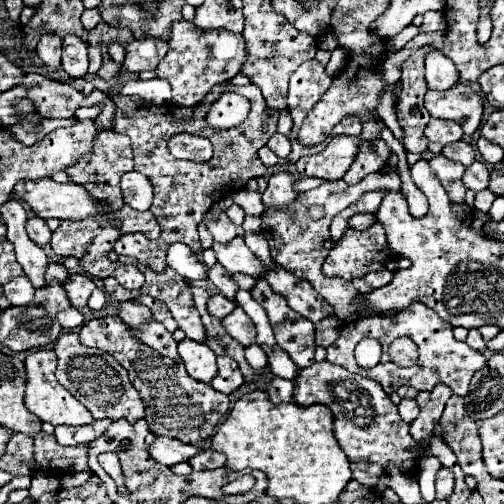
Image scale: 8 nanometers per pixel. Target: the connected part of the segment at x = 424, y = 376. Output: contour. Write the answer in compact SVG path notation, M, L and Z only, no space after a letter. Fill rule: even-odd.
M411 303L407 309L399 311L397 315L391 315L391 317L375 315L375 317L363 317L363 319L345 323L339 339L333 345L327 347L327 361L333 363L333 365L345 367L349 373L357 373L357 375L363 375L363 377L371 377L373 381L379 381L379 385L383 385L385 393L393 393L401 385L415 387L417 391L423 391L423 389L431 391L437 383L445 383L445 385L451 387L451 391L455 395L465 395L469 391L469 381L471 381L473 373L487 363L483 353L471 349L467 343L457 341L453 337L453 327L447 325L447 321L443 321L439 315L435 315L423 303ZM401 335L409 335L419 347L419 361L413 367L407 367L407 369L397 367L387 355L387 347L391 345L391 341L401 337ZM363 337L373 337L383 347L383 357L373 369L359 367L355 357L353 357L353 349Z

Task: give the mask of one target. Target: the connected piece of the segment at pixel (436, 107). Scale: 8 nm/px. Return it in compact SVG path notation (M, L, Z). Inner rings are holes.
M457 83L445 91L429 89L425 93L425 109L431 117L457 121L465 135L473 135L481 123L483 99L467 83Z

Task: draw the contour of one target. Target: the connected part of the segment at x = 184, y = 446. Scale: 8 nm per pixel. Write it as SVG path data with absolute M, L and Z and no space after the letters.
M159 437L159 441L155 441L149 447L151 457L167 467L181 463L181 461L189 461L193 455L197 455L201 451L203 449L197 445L189 445L189 443L183 443L179 439L171 439L171 437Z

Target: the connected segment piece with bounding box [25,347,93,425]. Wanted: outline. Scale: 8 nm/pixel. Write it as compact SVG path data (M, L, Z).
M35 349L27 355L25 359L27 367L27 389L25 389L25 405L31 413L35 413L41 421L47 421L51 425L89 425L93 423L91 413L71 395L59 381L55 379L55 367L57 367L57 357L53 349Z

